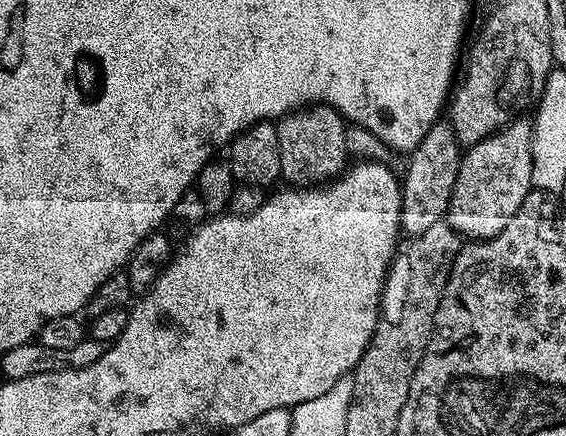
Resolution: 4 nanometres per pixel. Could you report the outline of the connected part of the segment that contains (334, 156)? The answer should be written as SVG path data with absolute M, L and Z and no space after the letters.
M329 105L306 107L296 113L287 113L276 122L279 135L279 163L281 176L293 187L316 187L341 176L347 168L345 151L345 131L347 122L336 109Z

